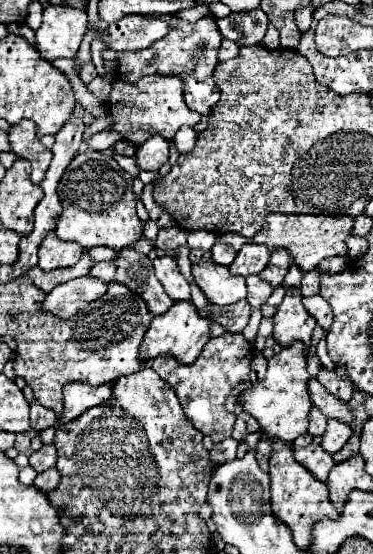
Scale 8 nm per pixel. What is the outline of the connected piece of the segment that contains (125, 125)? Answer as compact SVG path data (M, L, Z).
M149 75L141 77L137 83L115 79L107 109L115 117L111 129L135 145L143 145L153 135L161 135L171 141L181 127L195 127L201 119L201 115L187 107L183 99L183 83L177 75Z

